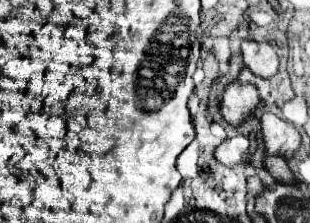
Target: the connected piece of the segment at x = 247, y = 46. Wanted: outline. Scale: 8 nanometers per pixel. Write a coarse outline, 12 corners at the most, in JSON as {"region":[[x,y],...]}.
{"region":[[242,43],[246,67],[262,79],[278,73],[278,55],[266,43]]}

